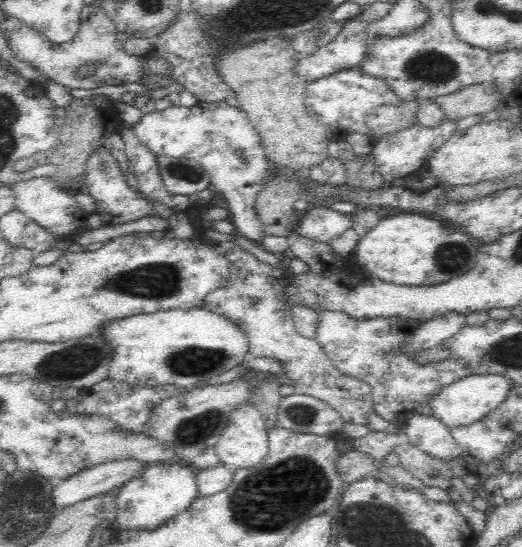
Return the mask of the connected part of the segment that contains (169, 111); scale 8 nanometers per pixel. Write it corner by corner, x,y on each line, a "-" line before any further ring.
225,101
200,102
191,108
172,105
161,112
144,114
133,129
139,141
157,157
184,157
198,162
210,176
210,186
217,200
229,210
229,221
233,223
235,232
256,243
263,239
254,204
272,169
259,134
244,111
238,106
229,106

